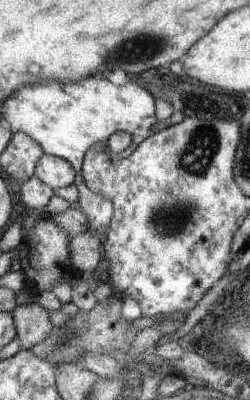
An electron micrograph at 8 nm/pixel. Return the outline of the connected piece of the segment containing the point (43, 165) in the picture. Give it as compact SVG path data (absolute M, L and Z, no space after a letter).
M47 154L38 161L34 171L34 176L53 190L74 184L77 180L75 174L75 169L69 161Z

